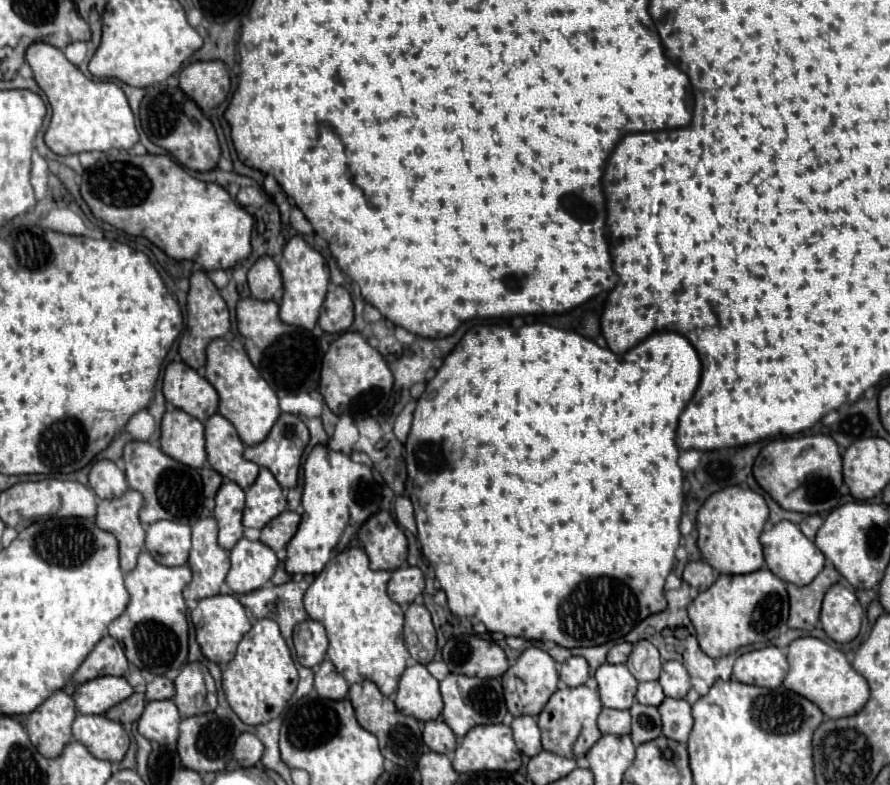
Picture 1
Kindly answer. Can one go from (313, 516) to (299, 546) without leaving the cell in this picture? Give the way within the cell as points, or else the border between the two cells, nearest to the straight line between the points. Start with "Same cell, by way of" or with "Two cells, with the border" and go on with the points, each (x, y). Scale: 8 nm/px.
Same cell, by way of (311, 531)

